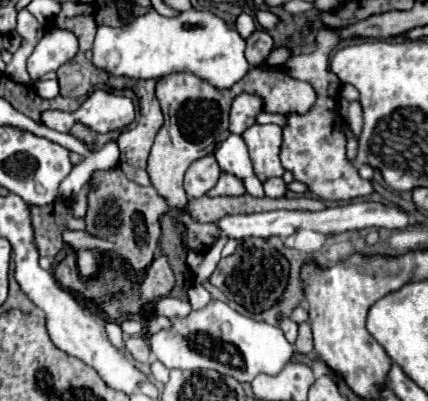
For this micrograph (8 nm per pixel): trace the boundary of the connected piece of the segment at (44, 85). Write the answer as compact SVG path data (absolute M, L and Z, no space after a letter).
M40 80L34 88L42 98L56 98L60 94L56 80Z

